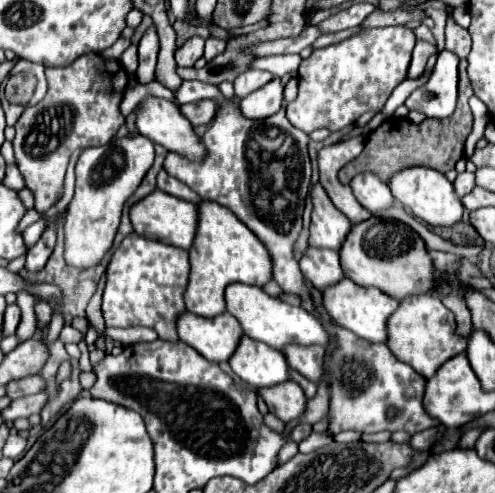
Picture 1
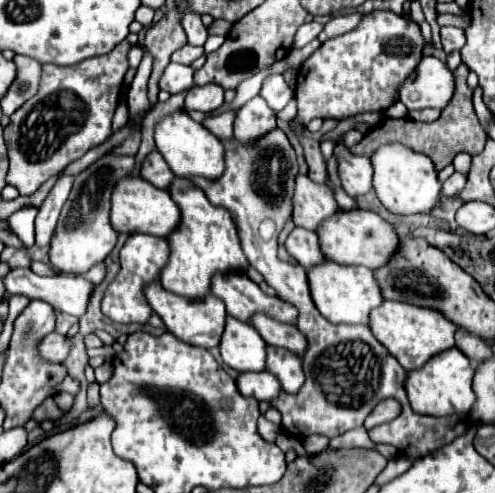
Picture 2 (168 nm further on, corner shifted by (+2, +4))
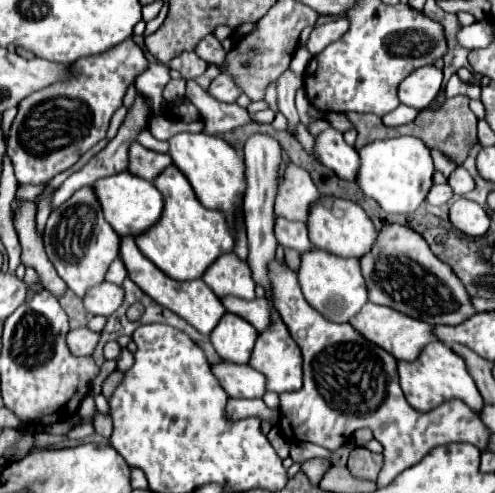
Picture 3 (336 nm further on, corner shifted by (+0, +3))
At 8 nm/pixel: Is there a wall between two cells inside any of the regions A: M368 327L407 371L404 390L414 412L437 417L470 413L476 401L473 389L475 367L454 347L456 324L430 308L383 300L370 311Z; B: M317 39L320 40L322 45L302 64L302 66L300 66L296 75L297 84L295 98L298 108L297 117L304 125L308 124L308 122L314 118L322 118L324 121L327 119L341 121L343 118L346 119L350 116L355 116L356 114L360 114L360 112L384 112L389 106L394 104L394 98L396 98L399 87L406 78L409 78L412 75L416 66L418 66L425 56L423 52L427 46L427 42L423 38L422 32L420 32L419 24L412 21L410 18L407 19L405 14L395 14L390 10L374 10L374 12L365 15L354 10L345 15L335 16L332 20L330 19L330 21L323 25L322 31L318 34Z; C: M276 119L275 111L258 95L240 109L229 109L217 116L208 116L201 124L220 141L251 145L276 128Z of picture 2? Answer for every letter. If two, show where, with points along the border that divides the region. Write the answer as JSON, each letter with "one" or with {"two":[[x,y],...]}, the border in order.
{"A":{"two":[[453,347],[432,355],[420,367],[407,371]]},"B":{"two":[[363,15],[361,20],[352,29],[326,39],[322,43]]},"C":{"two":[[239,109],[234,117],[232,127],[232,135],[235,140]]}}

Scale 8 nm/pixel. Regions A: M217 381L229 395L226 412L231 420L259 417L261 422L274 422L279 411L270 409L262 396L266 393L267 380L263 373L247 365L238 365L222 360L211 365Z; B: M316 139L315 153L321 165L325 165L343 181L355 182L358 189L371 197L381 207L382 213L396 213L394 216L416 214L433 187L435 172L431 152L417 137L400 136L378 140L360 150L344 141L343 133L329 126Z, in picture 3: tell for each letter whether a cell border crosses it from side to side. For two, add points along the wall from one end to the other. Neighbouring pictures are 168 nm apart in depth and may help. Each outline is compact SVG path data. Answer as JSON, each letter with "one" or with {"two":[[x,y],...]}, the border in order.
{"A":{"two":[[229,398],[245,398],[260,398]]},"B":{"two":[[358,150],[360,164],[356,170],[356,182]]}}

